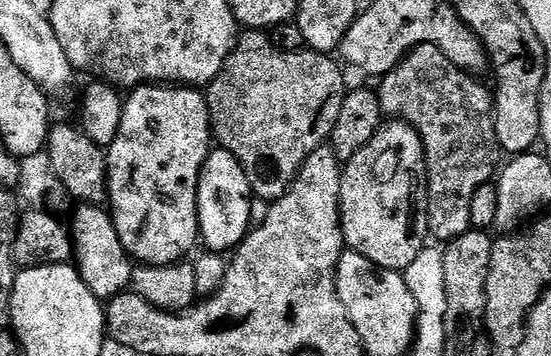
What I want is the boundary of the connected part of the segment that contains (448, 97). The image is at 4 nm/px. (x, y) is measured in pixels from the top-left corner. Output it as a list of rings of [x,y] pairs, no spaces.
[[[417,44],[392,71],[381,77],[379,84],[382,85],[376,88],[383,113],[395,120],[406,121],[420,134],[426,151],[428,199],[433,212],[428,220],[428,232],[433,239],[435,236],[442,240],[438,242],[449,242],[471,231],[472,194],[476,194],[480,186],[491,183],[499,167],[500,149],[494,125],[494,98],[491,89],[486,89],[478,80],[481,79],[477,75],[456,67],[435,44]]]

